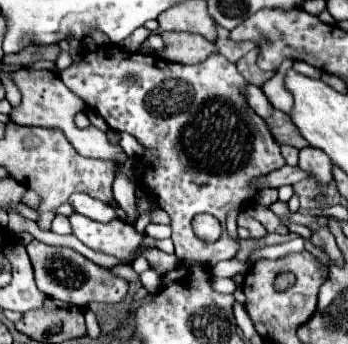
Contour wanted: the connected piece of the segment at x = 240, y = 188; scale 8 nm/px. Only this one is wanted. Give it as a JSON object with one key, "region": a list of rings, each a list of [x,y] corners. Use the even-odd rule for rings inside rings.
{"region":[[[106,46],[84,52],[80,62],[72,62],[66,70],[60,70],[60,78],[74,94],[78,94],[84,102],[88,102],[88,106],[94,112],[100,112],[112,130],[128,132],[136,136],[144,148],[156,150],[158,164],[144,170],[140,186],[144,186],[144,190],[158,200],[160,208],[170,214],[178,260],[200,262],[210,270],[220,260],[234,258],[238,250],[238,240],[228,238],[224,230],[224,234],[214,244],[202,242],[194,236],[190,220],[194,218],[194,214],[208,212],[220,220],[222,228],[226,228],[224,224],[228,212],[230,210],[240,212],[256,198],[258,192],[254,190],[254,186],[250,186],[252,180],[284,166],[280,146],[272,138],[266,120],[260,118],[246,102],[244,88],[248,82],[236,70],[236,64],[228,62],[222,54],[210,54],[204,62],[186,66],[180,62],[154,58],[152,54],[128,54],[118,46]],[[128,74],[138,76],[138,84],[124,84],[124,76]]]}

